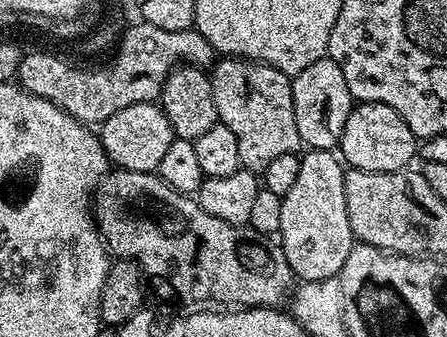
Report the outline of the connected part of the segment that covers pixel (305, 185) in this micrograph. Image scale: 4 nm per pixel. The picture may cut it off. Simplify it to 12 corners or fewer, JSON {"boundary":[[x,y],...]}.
{"boundary":[[304,152],[278,244],[300,282],[338,277],[353,244],[344,166]]}

